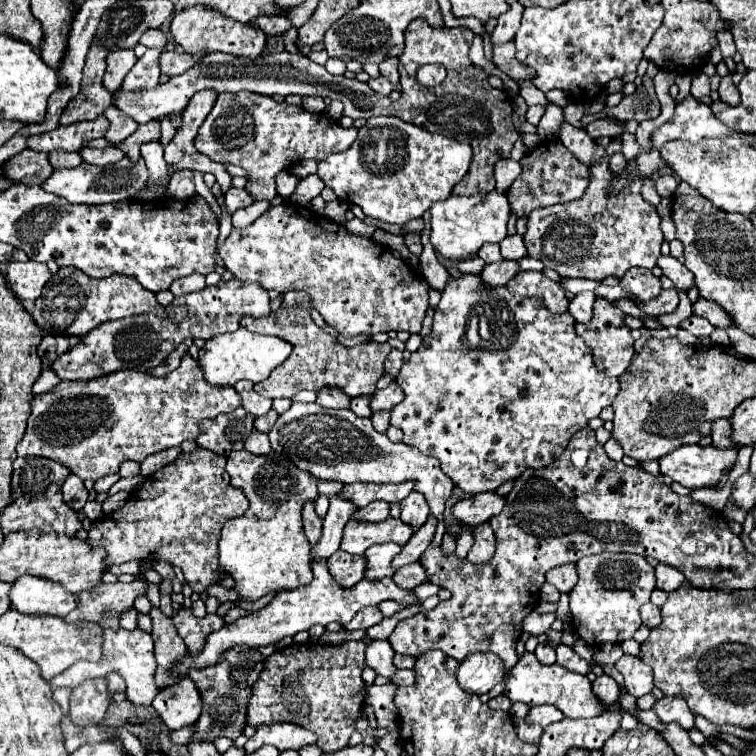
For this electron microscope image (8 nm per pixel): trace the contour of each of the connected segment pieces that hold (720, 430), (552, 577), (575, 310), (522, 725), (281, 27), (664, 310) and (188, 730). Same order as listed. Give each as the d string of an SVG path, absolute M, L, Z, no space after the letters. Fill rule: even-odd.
M716 420L714 424L714 430L712 430L712 440L714 440L714 446L716 448L738 448L736 444L730 442L730 434L732 434L732 426L730 426L730 420Z
M564 564L560 568L552 568L546 574L546 582L554 584L560 592L570 592L576 584L578 576L576 576L576 566L574 564Z
M582 292L578 296L574 296L568 304L568 312L576 318L576 322L584 322L588 324L590 322L590 316L592 316L592 304L594 304L594 292Z
M520 720L520 722L516 724L516 730L518 730L518 736L520 736L524 742L534 742L534 744L538 744L540 734L542 734L542 728L536 728L536 724L528 724L526 720Z
M274 14L274 16L258 16L256 26L266 34L266 36L282 36L292 28L292 22L284 14Z
M674 288L672 290L662 290L656 300L650 300L648 304L640 304L640 310L644 314L648 314L650 318L658 318L658 316L674 312L678 302L680 302L678 300L678 292Z
M186 726L186 728L180 728L180 730L172 732L170 740L172 740L172 744L188 744L192 734L194 734L194 726Z

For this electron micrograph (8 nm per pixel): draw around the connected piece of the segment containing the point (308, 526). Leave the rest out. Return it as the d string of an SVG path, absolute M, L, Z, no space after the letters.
M308 502L304 506L304 532L308 536L310 544L316 544L316 540L320 540L320 528L322 528L322 520L316 516L314 512L314 504Z

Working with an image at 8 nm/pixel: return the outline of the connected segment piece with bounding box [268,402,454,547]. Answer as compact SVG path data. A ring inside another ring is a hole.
M292 402L292 406L278 416L274 428L270 430L270 444L274 452L286 454L290 458L300 458L300 464L312 472L318 480L338 480L338 482L376 482L376 484L395 483L414 478L414 490L424 494L430 514L438 519L436 534L430 547L440 546L445 533L444 506L452 494L454 482L440 470L436 458L422 454L420 450L394 444L388 436L378 434L372 428L370 418L360 418L352 410L330 410L318 404Z

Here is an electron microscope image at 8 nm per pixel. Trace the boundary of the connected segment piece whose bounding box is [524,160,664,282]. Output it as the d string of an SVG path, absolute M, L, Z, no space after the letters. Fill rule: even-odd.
M600 160L596 168L590 168L590 186L586 188L584 196L580 200L572 200L568 204L556 204L546 206L528 216L528 232L524 234L524 244L528 248L528 256L538 258L544 262L546 268L556 270L560 276L566 278L590 278L590 280L604 280L608 276L622 278L630 268L648 268L652 270L656 266L656 260L660 256L660 246L664 242L662 230L660 230L660 216L652 204L648 204L640 194L640 180L632 180L620 196L608 196L604 192L604 184L608 184L610 168Z

